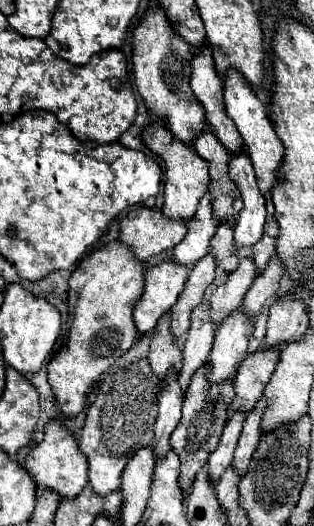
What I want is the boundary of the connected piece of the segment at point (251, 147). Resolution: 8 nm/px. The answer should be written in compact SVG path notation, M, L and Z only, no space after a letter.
M230 75L230 79L226 79L224 99L226 99L228 117L236 123L236 127L238 127L242 139L244 139L248 157L252 159L252 165L254 165L254 171L256 171L256 177L258 177L260 191L262 193L272 193L272 189L278 183L276 171L278 171L278 167L284 161L284 143L274 133L274 125L268 119L268 113L266 113L264 105L260 103L260 99L254 95L254 91L250 89L250 85L240 75Z

